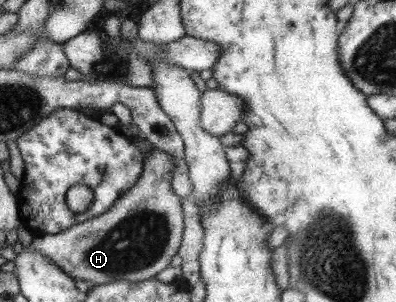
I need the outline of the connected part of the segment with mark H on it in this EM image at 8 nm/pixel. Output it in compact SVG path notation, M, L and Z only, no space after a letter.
M150 146L150 154L145 154L142 173L137 182L120 199L117 199L111 208L85 222L80 222L57 234L36 235L30 246L43 256L46 256L53 265L69 277L85 280L90 285L114 280L128 280L131 282L146 281L154 278L165 268L170 266L171 259L178 254L183 234L183 209L181 199L173 192L172 176L174 158L155 146Z

